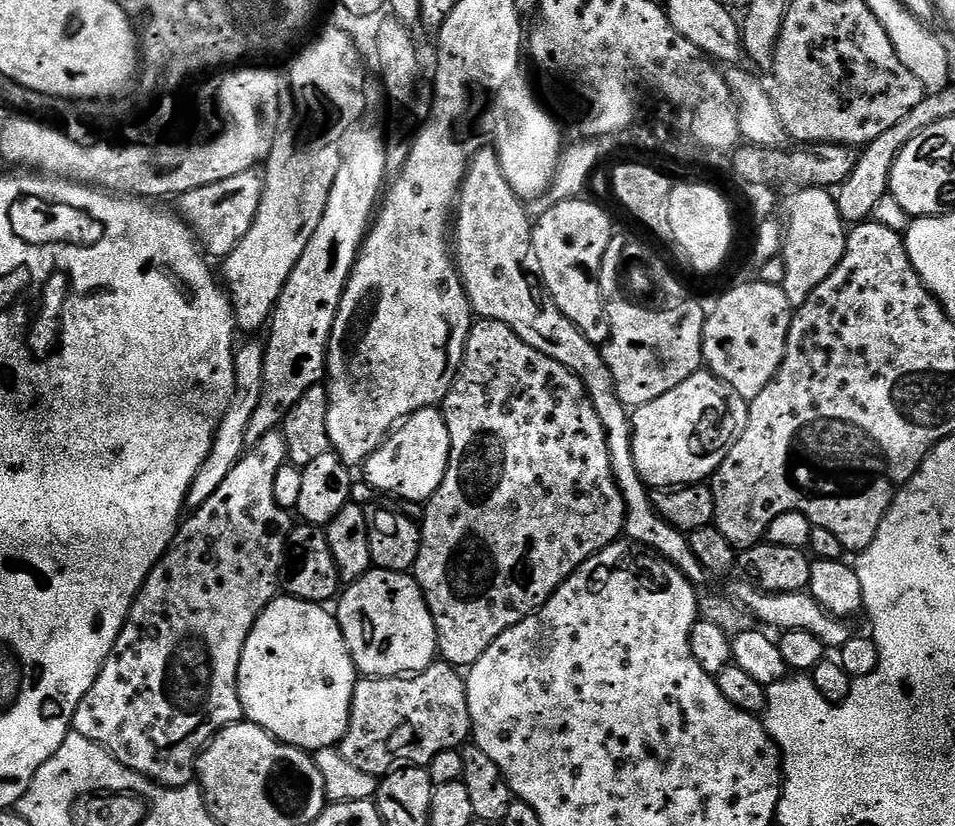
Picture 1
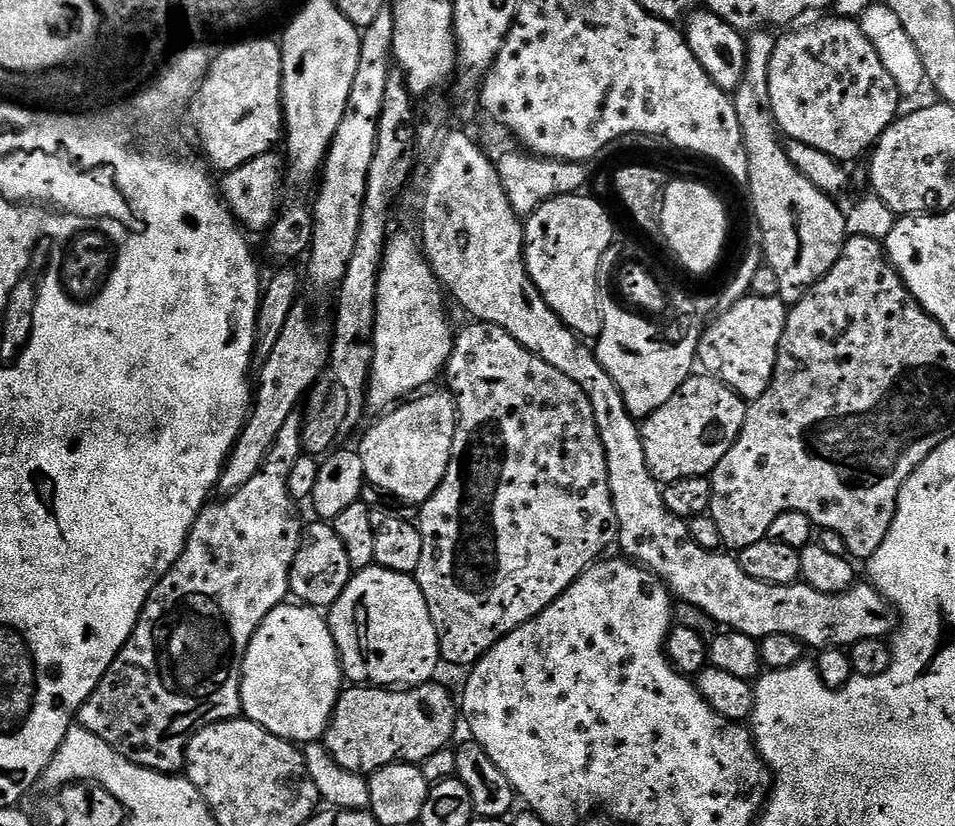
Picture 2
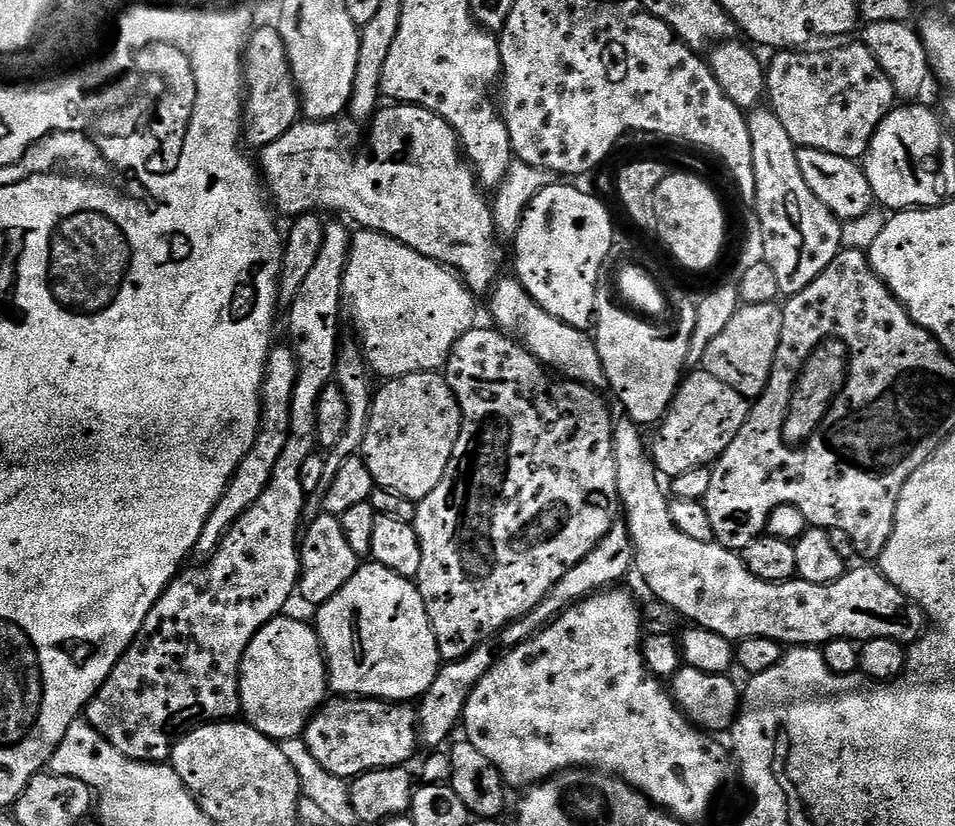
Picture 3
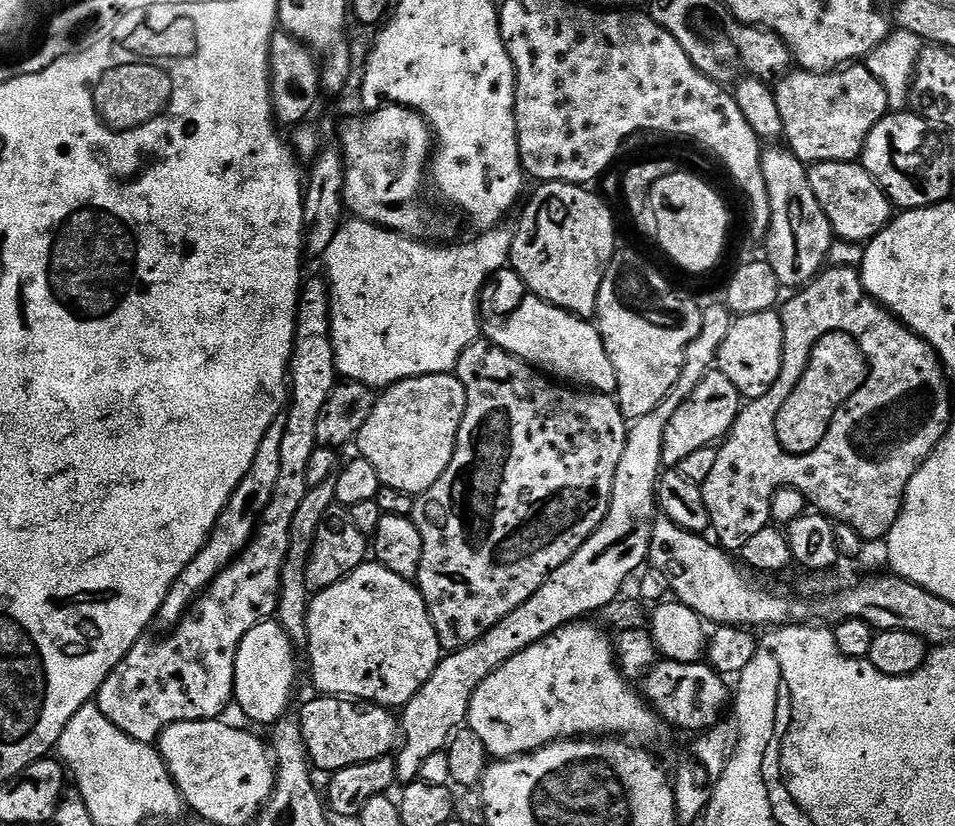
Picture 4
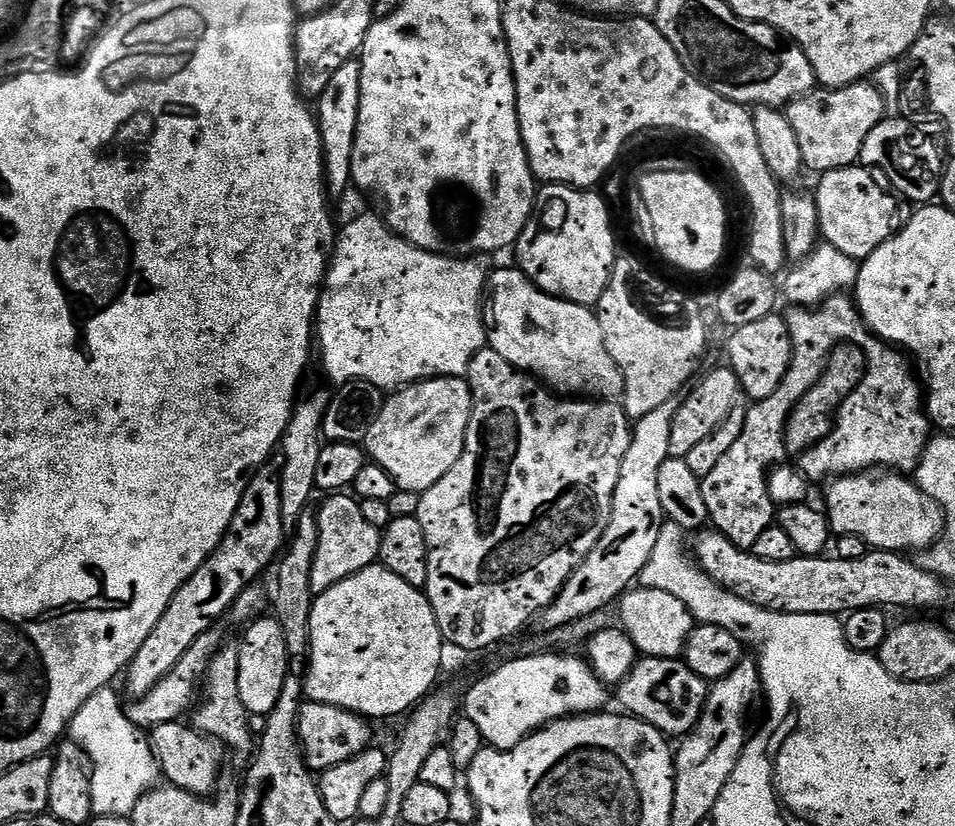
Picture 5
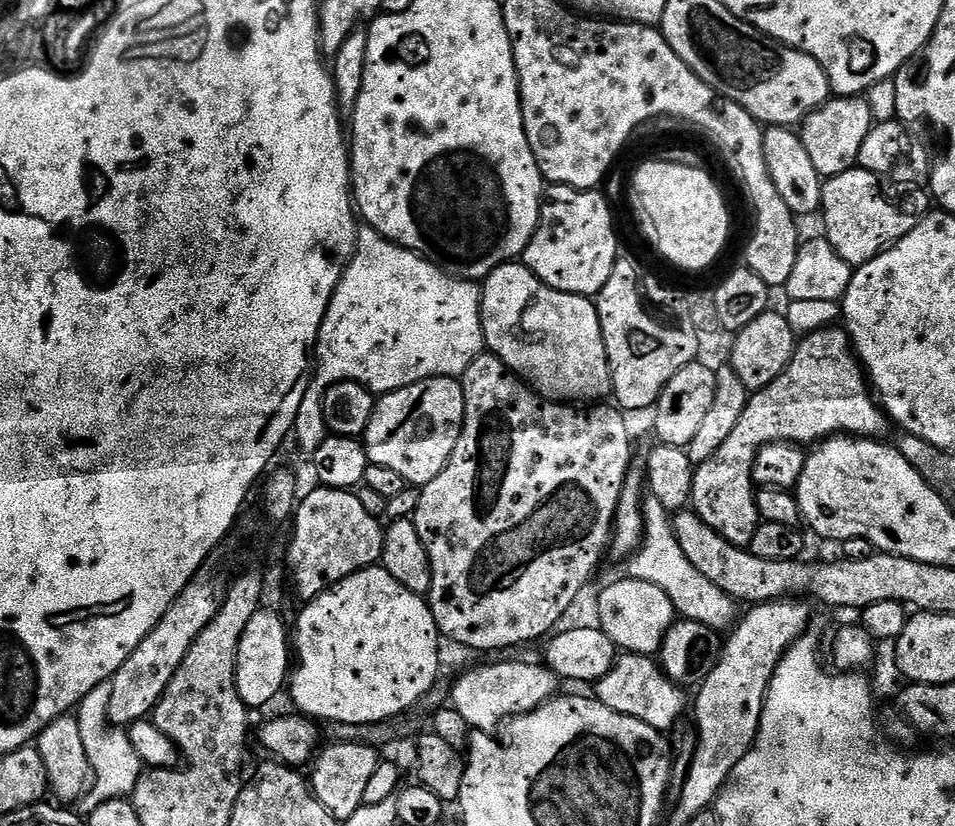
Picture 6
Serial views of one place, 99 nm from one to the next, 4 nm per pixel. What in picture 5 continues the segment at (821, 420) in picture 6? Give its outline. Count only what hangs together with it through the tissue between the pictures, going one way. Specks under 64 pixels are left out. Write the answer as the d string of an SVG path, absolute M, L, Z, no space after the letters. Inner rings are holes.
M851 295L828 296L813 308L792 306L787 310L792 361L786 374L770 398L757 400L751 405L744 424L739 425L738 442L730 446L722 462L718 462L718 466L714 466L714 470L700 481L711 527L723 532L734 546L745 550L751 550L762 530L773 527L774 505L768 496L768 474L773 466L785 459L782 439L785 424L796 403L820 377L824 363L836 345L845 342L855 344L864 353L866 371L860 384L837 409L829 435L798 456L798 467L809 481L827 481L869 470L915 473L930 439L930 421L921 381L914 375L909 361L895 347L869 332Z

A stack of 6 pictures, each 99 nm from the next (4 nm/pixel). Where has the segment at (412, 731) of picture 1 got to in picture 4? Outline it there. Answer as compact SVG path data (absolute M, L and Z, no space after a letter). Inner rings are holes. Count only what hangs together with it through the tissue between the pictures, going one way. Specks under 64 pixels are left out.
M347 696L315 697L298 713L300 728L305 738L305 750L313 769L321 768L325 774L346 770L389 755L402 736L395 711L385 705L365 702Z

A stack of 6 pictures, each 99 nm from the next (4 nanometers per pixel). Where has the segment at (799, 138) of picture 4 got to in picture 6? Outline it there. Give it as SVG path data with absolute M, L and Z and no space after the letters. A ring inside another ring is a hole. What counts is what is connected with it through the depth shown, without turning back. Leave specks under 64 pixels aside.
M842 96L829 99L827 104L811 112L798 135L806 146L806 154L810 154L810 162L814 162L814 170L818 170L821 178L827 178L857 167L860 151L873 127L874 119L867 99L864 96Z

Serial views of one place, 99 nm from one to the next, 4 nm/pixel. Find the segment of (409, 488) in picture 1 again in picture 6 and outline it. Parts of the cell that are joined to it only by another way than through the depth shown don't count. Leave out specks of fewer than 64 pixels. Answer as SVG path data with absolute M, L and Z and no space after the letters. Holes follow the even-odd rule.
M451 376L426 378L405 388L383 393L376 401L374 418L370 418L370 426L362 437L368 463L387 466L389 470L402 474L402 478L409 486L429 484L431 480L438 478L438 474L442 474L448 459L454 454L454 446L464 429L465 411L466 397L463 383Z

